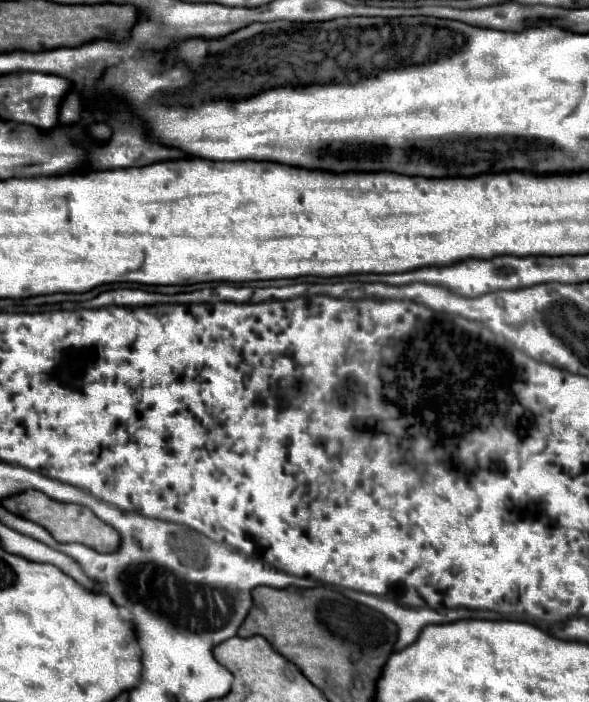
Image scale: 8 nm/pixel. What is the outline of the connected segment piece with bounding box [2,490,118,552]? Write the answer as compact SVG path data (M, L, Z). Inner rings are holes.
M26 490L22 494L10 496L10 498L6 498L2 502L2 506L6 510L26 518L26 520L32 520L32 522L44 526L58 542L78 542L78 544L94 548L96 552L102 552L102 530L104 530L104 552L116 552L118 550L118 546L116 546L116 530L112 526L108 526L108 524L104 524L104 528L102 528L102 520L86 506L64 504L64 502L52 500L46 494L36 492L36 490Z

